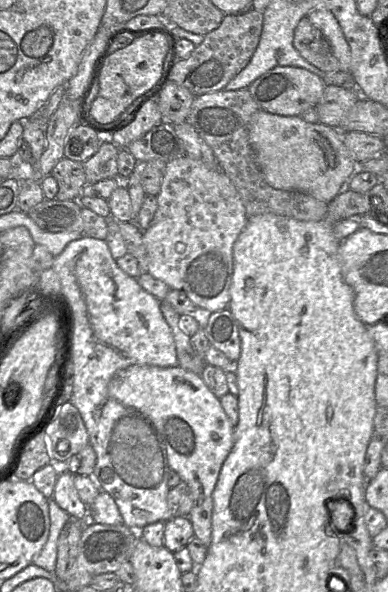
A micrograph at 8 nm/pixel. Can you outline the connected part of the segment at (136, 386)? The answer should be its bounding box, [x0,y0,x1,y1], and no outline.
[108,365,234,547]

